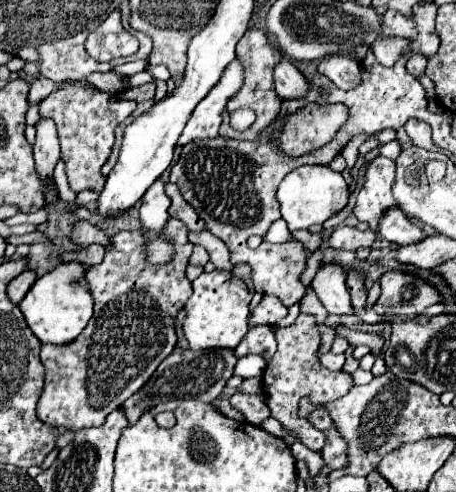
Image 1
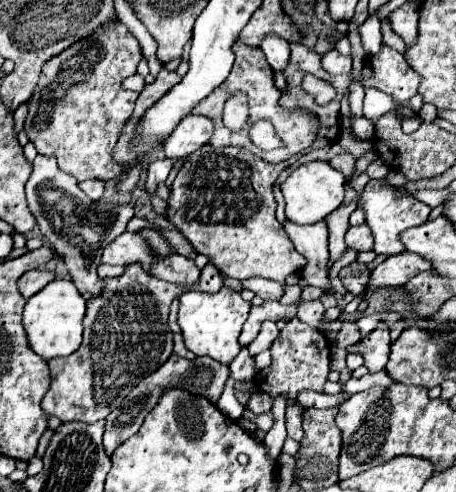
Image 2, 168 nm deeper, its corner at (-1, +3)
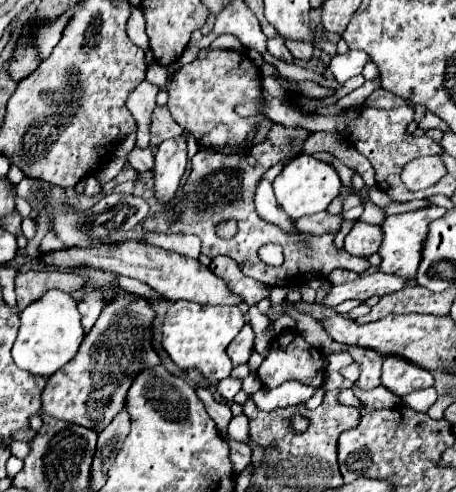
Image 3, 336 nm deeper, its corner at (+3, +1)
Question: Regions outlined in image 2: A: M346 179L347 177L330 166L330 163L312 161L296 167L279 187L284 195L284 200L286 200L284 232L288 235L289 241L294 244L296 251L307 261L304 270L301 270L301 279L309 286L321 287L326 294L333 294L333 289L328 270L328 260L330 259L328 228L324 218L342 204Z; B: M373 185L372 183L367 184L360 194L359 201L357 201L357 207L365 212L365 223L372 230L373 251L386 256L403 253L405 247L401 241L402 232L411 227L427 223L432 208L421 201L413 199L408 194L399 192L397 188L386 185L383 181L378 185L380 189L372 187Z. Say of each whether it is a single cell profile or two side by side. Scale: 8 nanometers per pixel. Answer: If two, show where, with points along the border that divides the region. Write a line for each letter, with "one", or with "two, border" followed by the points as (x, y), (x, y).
A: two, border (286, 218), (298, 224), (323, 220)
B: one

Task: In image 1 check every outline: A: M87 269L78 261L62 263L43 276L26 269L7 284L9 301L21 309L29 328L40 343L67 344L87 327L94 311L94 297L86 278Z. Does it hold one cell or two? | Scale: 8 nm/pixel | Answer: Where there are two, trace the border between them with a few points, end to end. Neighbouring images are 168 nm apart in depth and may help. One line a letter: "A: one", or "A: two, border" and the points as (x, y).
A: two, border (38, 276), (18, 302), (18, 305)

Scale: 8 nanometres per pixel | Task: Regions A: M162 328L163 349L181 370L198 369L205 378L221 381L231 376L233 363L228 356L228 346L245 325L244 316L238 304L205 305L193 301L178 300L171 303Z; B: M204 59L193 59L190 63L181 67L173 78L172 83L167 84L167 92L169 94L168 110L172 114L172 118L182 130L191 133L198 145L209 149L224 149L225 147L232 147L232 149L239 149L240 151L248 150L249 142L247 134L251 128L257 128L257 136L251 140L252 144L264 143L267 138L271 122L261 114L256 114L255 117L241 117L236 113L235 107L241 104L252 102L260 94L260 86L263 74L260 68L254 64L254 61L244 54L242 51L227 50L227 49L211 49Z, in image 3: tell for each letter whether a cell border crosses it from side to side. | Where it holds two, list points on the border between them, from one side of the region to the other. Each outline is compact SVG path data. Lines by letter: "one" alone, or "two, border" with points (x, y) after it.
A: one
B: one

